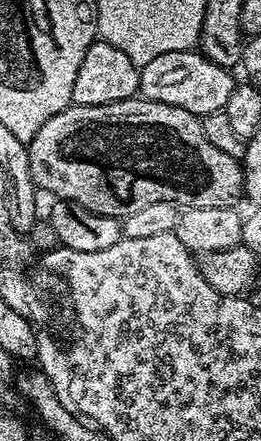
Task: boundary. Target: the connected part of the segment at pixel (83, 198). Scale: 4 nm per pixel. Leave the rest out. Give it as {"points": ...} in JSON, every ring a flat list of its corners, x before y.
{"points":[[139,95,130,99,122,99,118,103,106,103,105,105,67,105,61,113,54,115,54,119,46,119,46,123,42,123,42,131,38,131,38,135,34,135,34,139,27,142,27,147,30,159,30,175,37,190,44,192,45,189,46,192,53,193,53,198,61,201,73,201,86,207,86,211,94,211,98,215,125,219,136,211,149,206,150,203,162,203,163,201,172,201,177,207,185,209,193,209,194,207,226,207,231,209,237,204,236,200,241,200,244,197,243,164,237,158,226,155,226,151,218,151,218,147,214,147,214,143,210,143,210,139,204,137,202,123,196,114,182,111,182,107,170,107,170,103,154,103]]}

